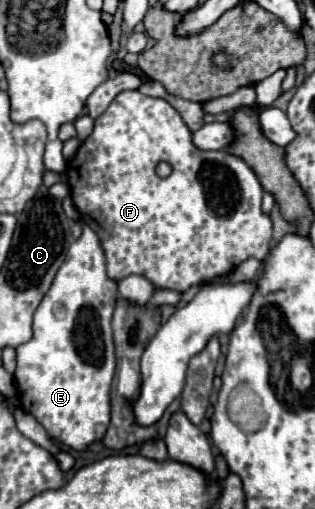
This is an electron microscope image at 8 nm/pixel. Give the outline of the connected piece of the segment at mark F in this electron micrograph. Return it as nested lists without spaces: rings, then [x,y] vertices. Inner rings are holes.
[[[129,90],[129,92],[121,92],[111,104],[109,108],[95,120],[95,128],[91,132],[91,136],[87,140],[81,142],[77,154],[69,160],[67,164],[67,184],[71,188],[71,198],[73,204],[81,216],[81,220],[99,236],[101,246],[105,250],[105,258],[107,258],[107,276],[115,282],[123,280],[129,274],[141,274],[145,276],[155,288],[161,290],[175,290],[175,292],[185,292],[191,286],[199,286],[203,282],[207,282],[209,278],[219,278],[219,276],[227,276],[231,274],[241,262],[245,262],[247,258],[257,258],[263,260],[269,252],[271,246],[271,234],[273,234],[273,224],[271,218],[263,212],[261,208],[261,196],[263,196],[263,188],[255,176],[255,172],[237,156],[223,152],[223,150],[201,150],[193,144],[193,132],[185,126],[181,114],[177,114],[177,110],[161,100],[161,98],[153,98],[153,96],[145,96],[139,90]],[[159,162],[167,162],[173,170],[167,178],[159,178],[157,176],[157,164]]]

